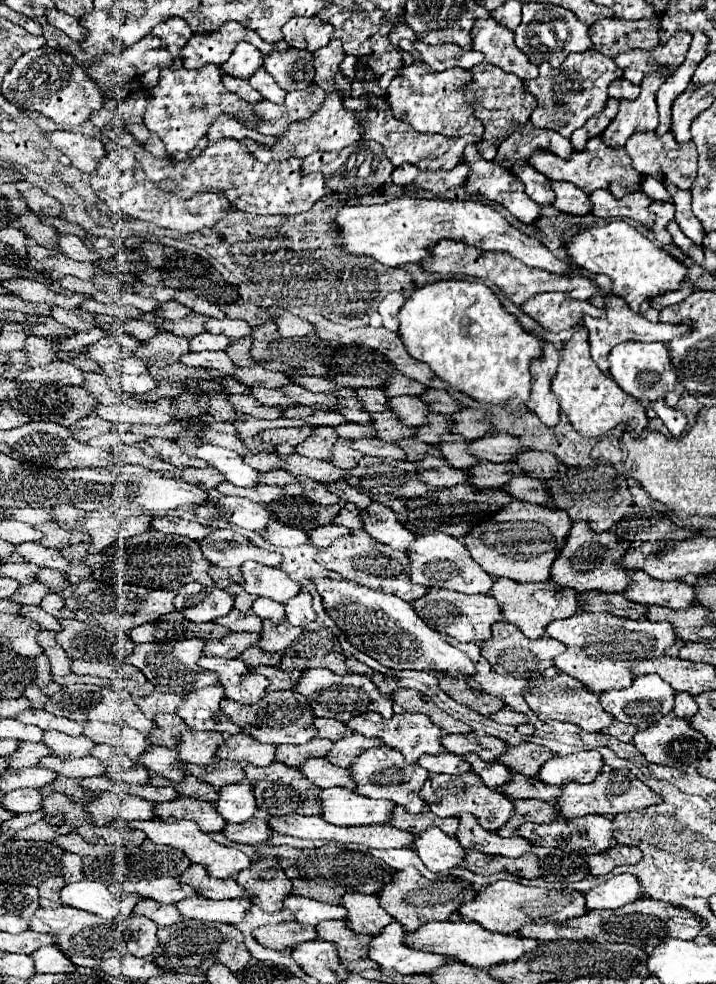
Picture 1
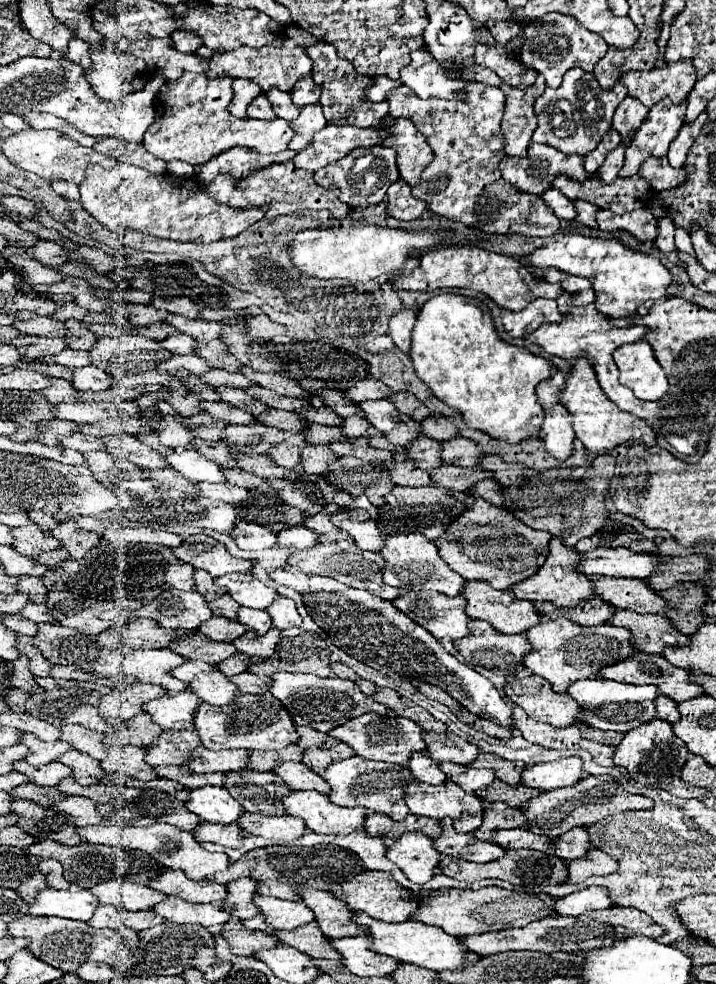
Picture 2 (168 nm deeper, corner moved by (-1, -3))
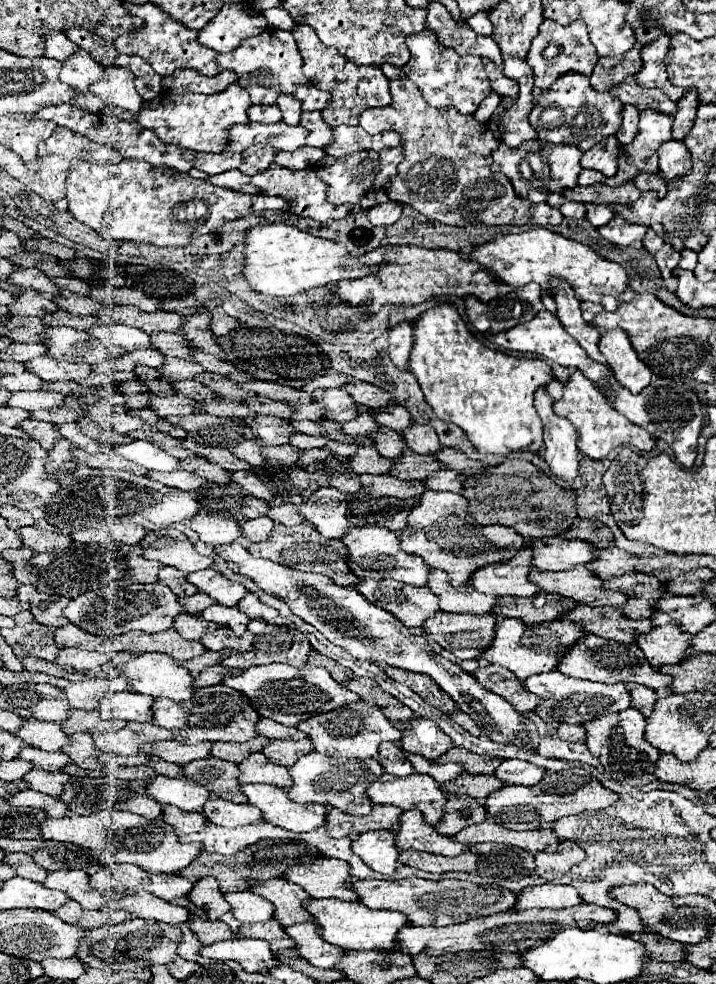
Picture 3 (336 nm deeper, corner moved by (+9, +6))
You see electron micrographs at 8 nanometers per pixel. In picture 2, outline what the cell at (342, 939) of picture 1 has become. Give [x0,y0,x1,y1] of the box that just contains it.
[275,923,339,961]

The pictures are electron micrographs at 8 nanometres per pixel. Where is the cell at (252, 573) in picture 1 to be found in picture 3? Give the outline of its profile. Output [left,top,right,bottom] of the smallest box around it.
[187,568,249,606]

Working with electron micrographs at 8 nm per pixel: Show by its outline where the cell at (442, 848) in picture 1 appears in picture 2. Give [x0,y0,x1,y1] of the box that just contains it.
[385,833,441,883]

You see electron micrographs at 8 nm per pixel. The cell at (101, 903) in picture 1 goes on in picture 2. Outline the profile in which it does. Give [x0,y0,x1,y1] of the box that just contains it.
[29,889,99,921]

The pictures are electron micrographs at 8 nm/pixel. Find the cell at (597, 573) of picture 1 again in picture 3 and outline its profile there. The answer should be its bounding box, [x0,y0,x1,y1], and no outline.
[469,546,541,596]

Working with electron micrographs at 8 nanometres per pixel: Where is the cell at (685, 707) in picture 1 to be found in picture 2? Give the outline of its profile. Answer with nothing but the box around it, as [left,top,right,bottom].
[655,695,679,725]

